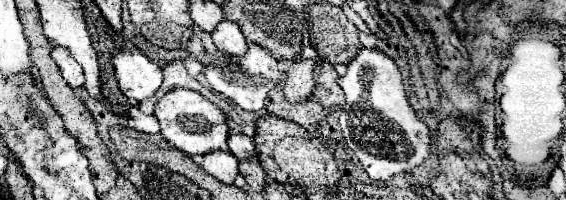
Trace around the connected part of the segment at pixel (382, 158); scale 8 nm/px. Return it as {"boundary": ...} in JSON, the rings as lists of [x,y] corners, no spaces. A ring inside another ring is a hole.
{"boundary":[[[363,48],[361,54],[347,68],[349,72],[343,78],[339,78],[339,86],[345,92],[345,104],[341,106],[343,112],[339,116],[339,124],[345,142],[357,154],[365,172],[369,168],[381,168],[381,176],[373,180],[389,180],[395,174],[403,174],[421,166],[421,160],[417,160],[419,156],[413,154],[415,146],[411,134],[407,136],[407,132],[411,132],[411,128],[419,124],[423,124],[423,152],[425,152],[423,164],[425,164],[425,160],[431,156],[431,132],[427,124],[419,120],[417,112],[409,104],[403,74],[397,68],[397,64],[383,52]]]}

